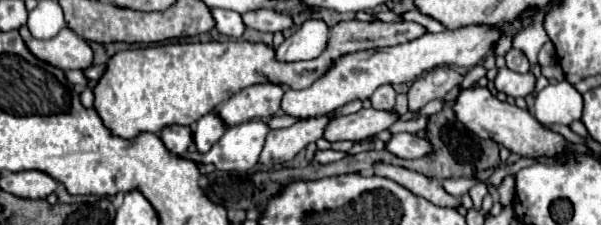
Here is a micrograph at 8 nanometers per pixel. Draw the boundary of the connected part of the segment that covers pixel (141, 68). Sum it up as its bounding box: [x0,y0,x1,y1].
[95,21,427,137]

